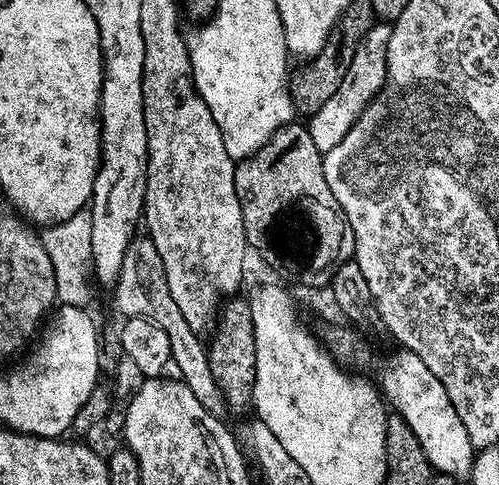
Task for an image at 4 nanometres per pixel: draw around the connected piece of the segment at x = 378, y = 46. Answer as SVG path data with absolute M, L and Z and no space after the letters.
M376 22L371 28L368 28L355 47L354 57L340 82L340 87L327 99L326 104L307 121L306 127L310 138L314 138L314 146L318 146L321 154L334 150L334 146L338 146L338 142L342 142L342 138L349 132L354 121L361 116L365 106L380 92L388 69L386 50L391 33L391 25L386 22Z

